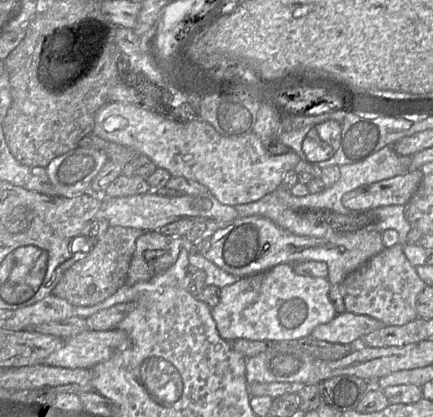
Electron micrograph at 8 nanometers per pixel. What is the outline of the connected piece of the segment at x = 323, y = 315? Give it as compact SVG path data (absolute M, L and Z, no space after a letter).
M278 264L267 271L250 275L247 277L242 277L237 282L222 287L220 294L220 301L215 307L211 308L211 315L216 323L219 335L224 340L229 342L232 342L236 339L247 339L251 341L265 341L265 342L296 341L303 337L310 336L312 330L316 326L330 322L337 315L337 312L334 309L334 306L332 305L328 296L330 286L331 284L326 278L301 276L295 273L291 264Z

